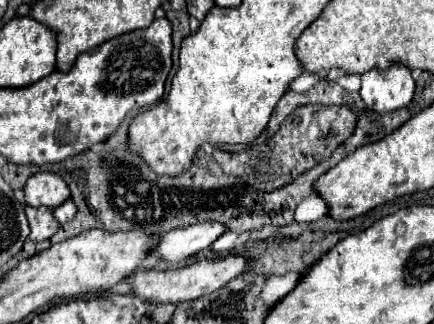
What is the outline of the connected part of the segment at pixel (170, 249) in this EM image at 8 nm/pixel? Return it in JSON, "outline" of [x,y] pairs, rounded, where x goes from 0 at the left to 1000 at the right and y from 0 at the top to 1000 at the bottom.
{"outline":[[[465,685],[433,704],[406,704],[369,728],[369,741],[350,759],[346,784],[369,790],[387,815],[410,815],[461,772],[475,772],[507,722],[516,716],[512,691]]]}

